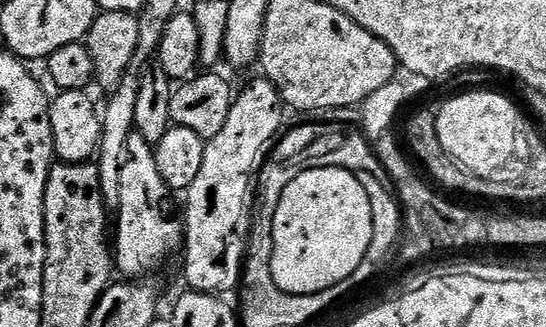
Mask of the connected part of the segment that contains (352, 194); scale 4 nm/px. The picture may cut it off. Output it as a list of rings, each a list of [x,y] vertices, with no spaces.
[[[343,166],[304,171],[282,193],[272,226],[272,276],[291,295],[313,295],[330,289],[358,269],[370,249],[373,222],[365,189]]]

